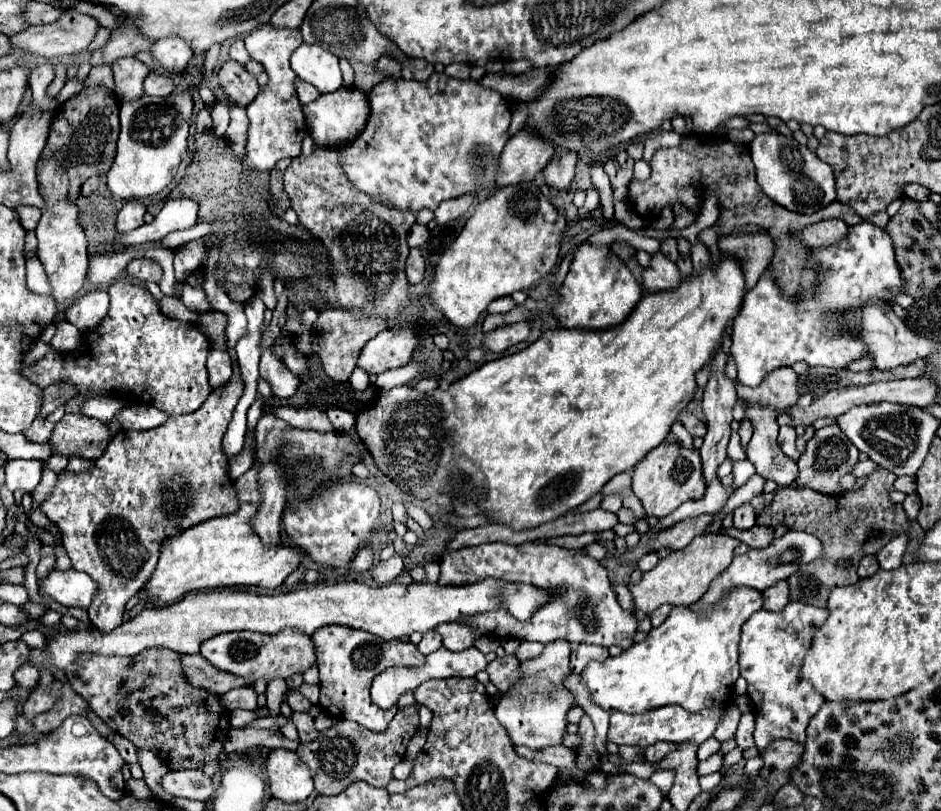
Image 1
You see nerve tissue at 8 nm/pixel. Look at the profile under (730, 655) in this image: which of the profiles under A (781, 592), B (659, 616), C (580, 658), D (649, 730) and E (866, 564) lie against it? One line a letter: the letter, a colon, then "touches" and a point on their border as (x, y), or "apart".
A: touches (762, 600)
B: touches (664, 620)
C: touches (593, 660)
D: touches (666, 706)
E: apart

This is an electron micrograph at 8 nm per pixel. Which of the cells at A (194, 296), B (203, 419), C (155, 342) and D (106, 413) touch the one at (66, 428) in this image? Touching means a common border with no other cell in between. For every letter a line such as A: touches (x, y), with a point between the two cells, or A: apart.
A: apart
B: touches (104, 450)
C: touches (73, 413)
D: touches (94, 417)

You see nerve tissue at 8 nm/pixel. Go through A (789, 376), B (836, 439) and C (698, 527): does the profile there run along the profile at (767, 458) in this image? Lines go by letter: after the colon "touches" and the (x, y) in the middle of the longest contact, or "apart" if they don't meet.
A: touches (762, 404)
B: touches (798, 472)
C: apart

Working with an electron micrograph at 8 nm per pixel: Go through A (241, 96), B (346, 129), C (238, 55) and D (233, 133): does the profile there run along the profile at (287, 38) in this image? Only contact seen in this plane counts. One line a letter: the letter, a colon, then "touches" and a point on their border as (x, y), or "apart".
A: touches (254, 98)
B: touches (304, 120)
C: touches (246, 48)
D: touches (246, 132)

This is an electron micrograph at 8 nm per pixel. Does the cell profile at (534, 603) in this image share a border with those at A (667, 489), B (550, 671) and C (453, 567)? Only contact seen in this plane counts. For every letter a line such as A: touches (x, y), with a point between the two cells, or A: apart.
A: apart
B: apart
C: touches (503, 608)

